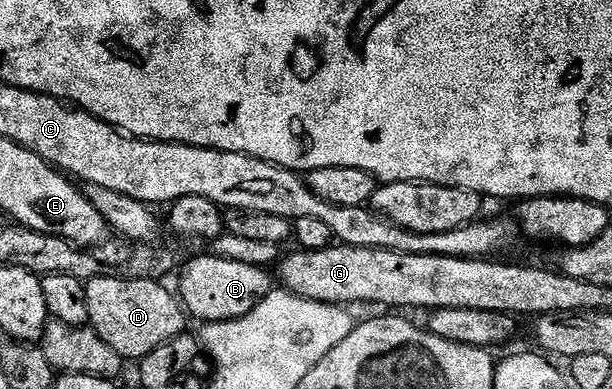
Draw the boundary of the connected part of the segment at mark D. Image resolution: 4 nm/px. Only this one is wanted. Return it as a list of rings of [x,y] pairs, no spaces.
[[[101,274],[84,284],[86,306],[90,306],[88,324],[128,362],[139,362],[150,350],[185,331],[183,303],[155,280],[130,280],[123,275]]]

